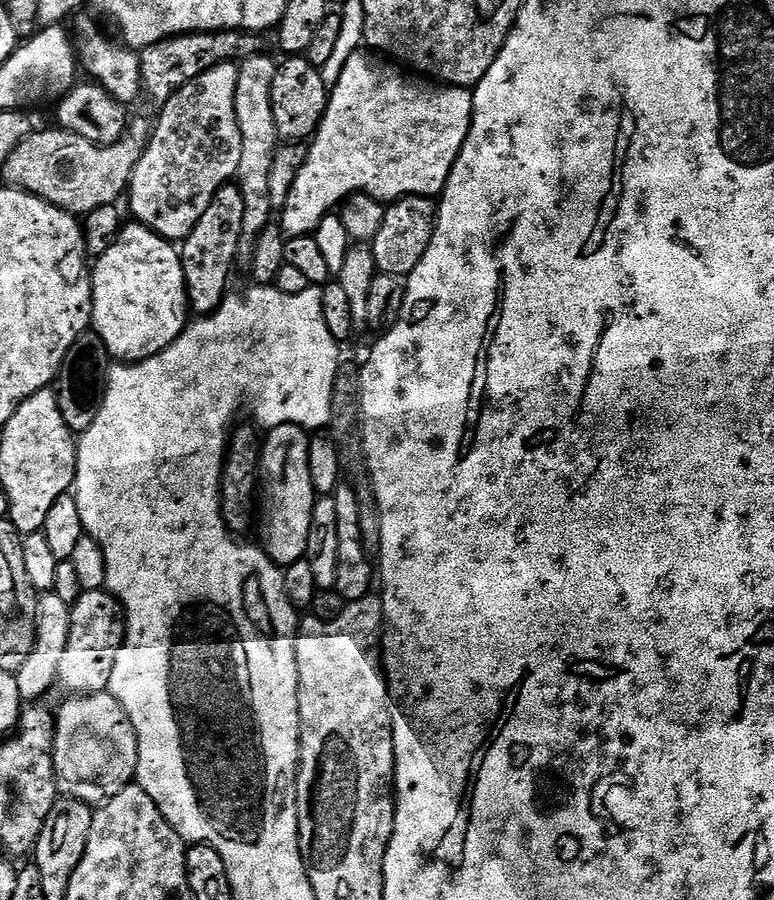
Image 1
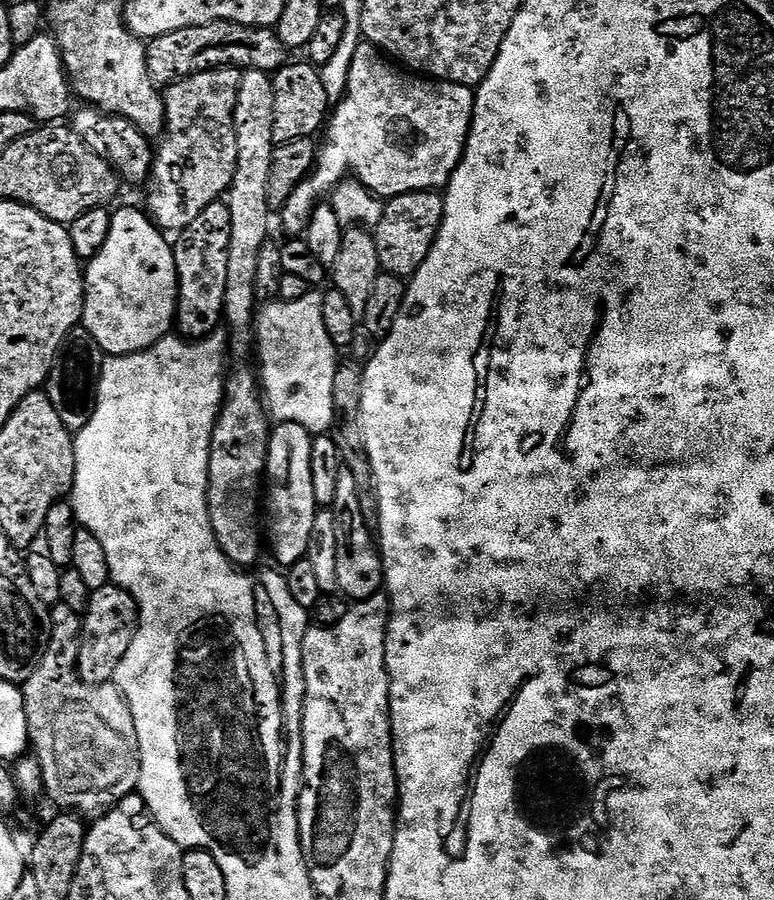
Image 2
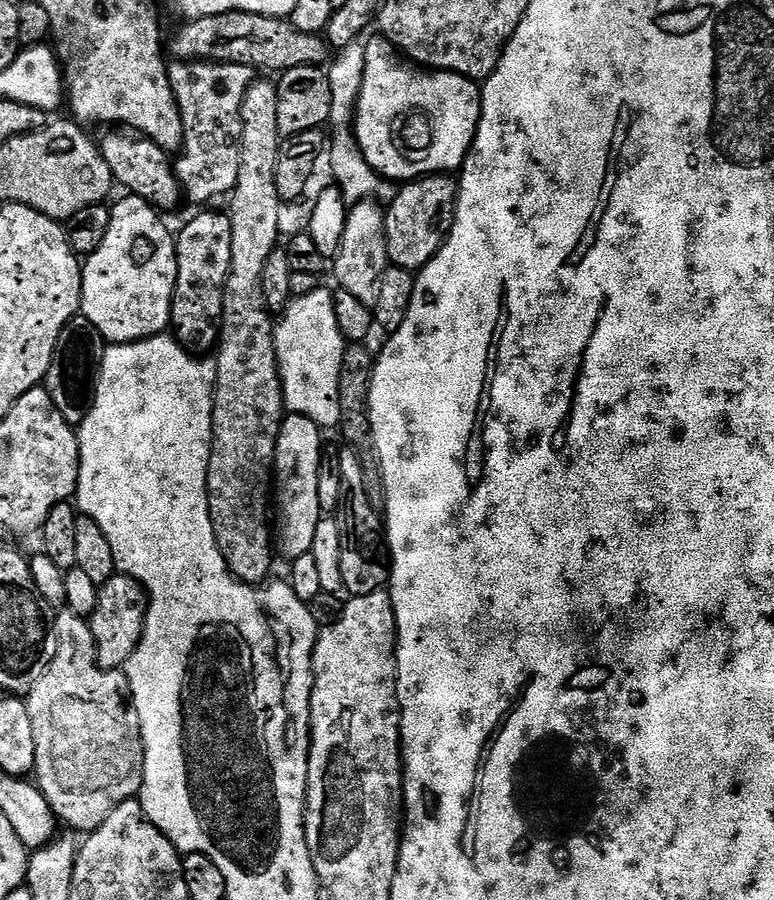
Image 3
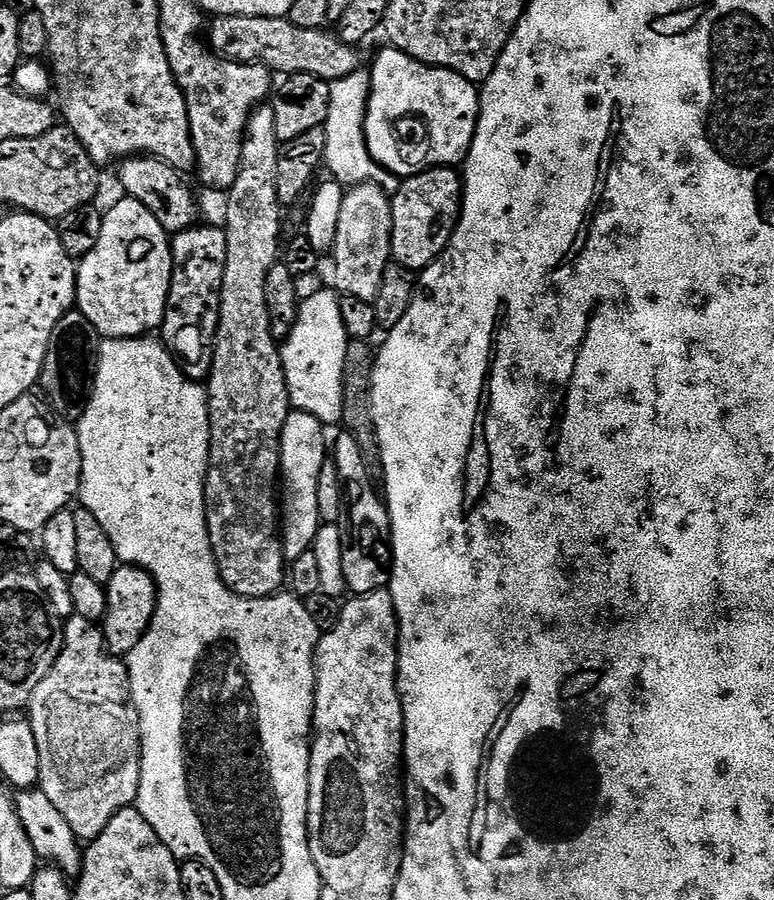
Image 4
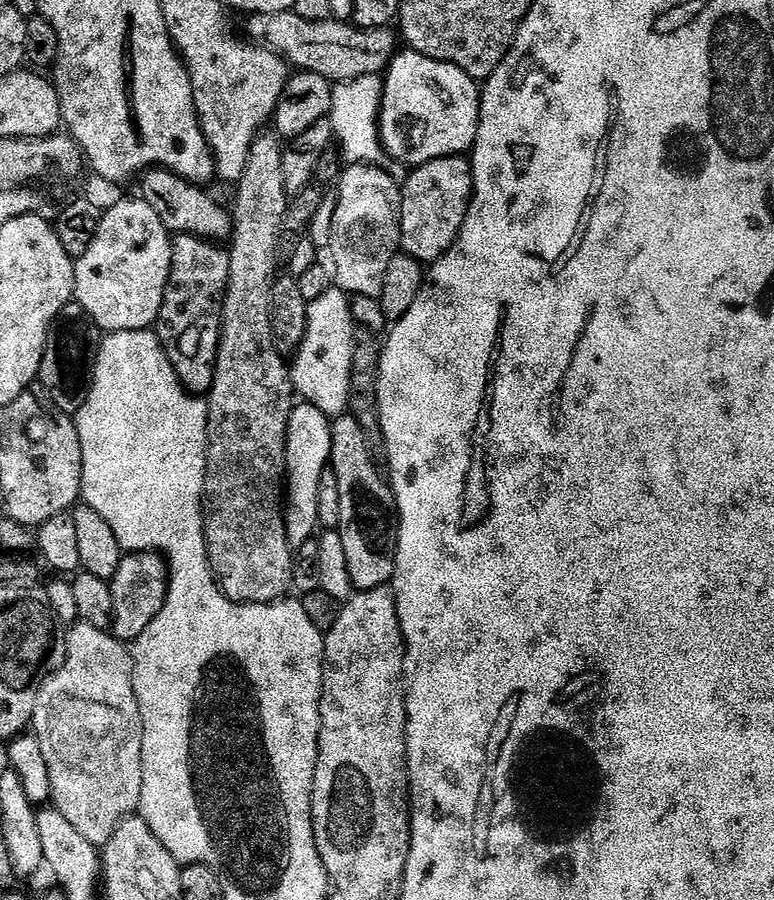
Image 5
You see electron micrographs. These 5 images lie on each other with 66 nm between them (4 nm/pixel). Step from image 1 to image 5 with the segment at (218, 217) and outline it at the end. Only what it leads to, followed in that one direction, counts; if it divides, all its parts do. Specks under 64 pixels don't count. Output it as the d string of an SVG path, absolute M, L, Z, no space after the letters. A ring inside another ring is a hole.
M177 235L172 240L170 278L166 282L160 319L154 331L170 358L170 366L174 366L187 392L206 394L212 389L224 313L224 292L228 289L229 278L230 258L223 247L198 236Z

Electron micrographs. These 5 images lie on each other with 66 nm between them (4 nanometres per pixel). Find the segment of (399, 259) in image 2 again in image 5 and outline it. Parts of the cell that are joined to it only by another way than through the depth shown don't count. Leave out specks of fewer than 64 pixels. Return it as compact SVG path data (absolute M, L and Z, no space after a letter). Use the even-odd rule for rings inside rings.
M463 155L413 167L400 189L400 248L421 262L435 262L454 246L472 201L472 165Z

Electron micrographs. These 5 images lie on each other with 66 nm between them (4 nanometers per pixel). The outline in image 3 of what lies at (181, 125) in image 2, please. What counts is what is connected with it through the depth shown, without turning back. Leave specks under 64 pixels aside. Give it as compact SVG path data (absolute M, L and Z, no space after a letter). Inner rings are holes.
M176 62L168 69L172 83L172 93L176 96L176 105L184 127L184 145L175 157L174 171L183 195L192 204L204 206L207 200L215 196L231 193L238 182L240 165L240 139L242 138L242 114L240 107L246 98L246 90L251 86L254 72L246 65L215 62Z

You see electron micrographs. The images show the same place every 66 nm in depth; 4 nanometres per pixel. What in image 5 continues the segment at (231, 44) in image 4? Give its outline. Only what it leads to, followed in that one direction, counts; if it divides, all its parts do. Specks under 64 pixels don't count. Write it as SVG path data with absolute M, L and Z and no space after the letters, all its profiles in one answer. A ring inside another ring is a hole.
M291 10L274 14L253 13L247 20L245 35L251 41L271 48L293 69L322 74L322 78L333 82L380 76L398 51L398 36L391 27L360 29L352 22L333 19L306 22L306 18L298 18L298 14Z

